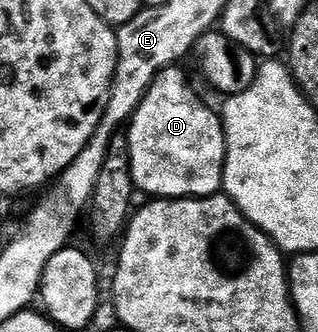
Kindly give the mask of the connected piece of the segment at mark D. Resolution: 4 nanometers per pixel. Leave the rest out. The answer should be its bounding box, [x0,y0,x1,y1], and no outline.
[127,67,225,199]

